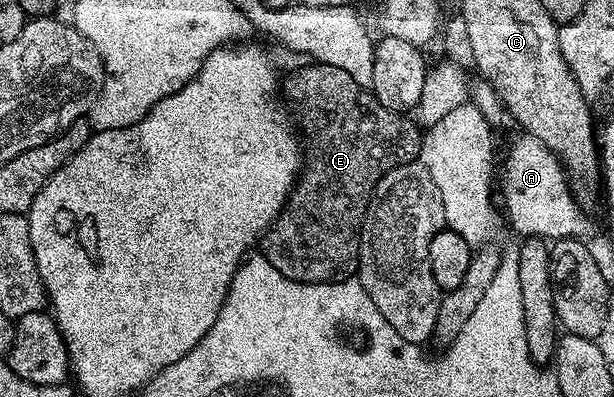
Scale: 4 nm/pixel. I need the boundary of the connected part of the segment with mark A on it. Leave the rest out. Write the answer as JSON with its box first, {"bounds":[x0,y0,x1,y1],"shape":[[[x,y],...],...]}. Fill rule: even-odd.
{"bounds":[503,134,591,239],"shape":[[[528,134],[519,136],[507,150],[507,159],[503,162],[503,198],[512,228],[523,234],[524,239],[582,239],[587,236],[583,234],[591,230],[591,222],[579,211],[580,203],[573,197],[572,187],[559,159],[545,148],[541,140]]]}

